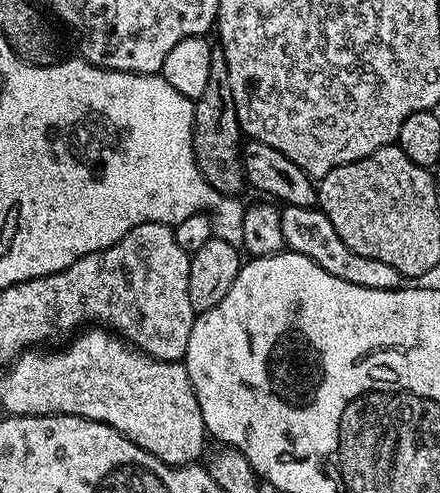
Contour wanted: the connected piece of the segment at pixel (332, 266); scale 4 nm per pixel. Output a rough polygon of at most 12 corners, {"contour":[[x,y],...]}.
{"contour":[[287,207],[289,251],[376,290],[403,287],[396,266],[344,246],[317,211]]}

